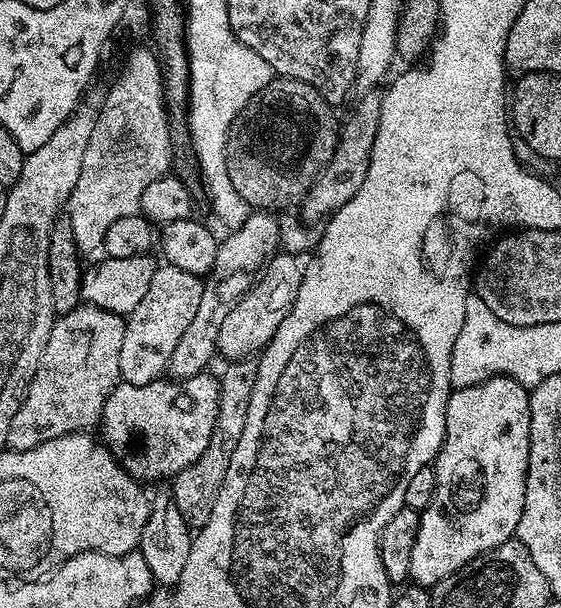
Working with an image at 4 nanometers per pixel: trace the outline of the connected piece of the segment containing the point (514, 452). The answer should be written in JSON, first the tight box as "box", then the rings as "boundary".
{"box":[409,378,530,588],"boundary":[[[488,378],[474,386],[463,386],[454,389],[447,400],[445,409],[445,442],[441,446],[441,451],[437,453],[433,471],[437,477],[437,487],[435,496],[427,508],[420,511],[421,523],[419,532],[415,536],[415,548],[411,548],[411,568],[409,578],[416,585],[422,588],[432,588],[440,586],[441,581],[450,578],[457,570],[462,570],[468,562],[478,558],[480,554],[485,554],[488,550],[493,550],[499,544],[510,541],[516,535],[519,516],[523,516],[523,500],[525,499],[525,477],[529,467],[529,395],[530,391],[526,387],[520,386],[514,378]]]}

